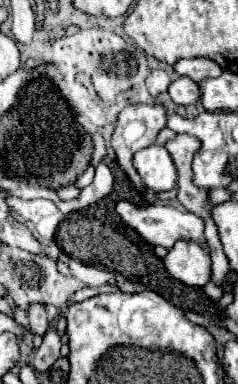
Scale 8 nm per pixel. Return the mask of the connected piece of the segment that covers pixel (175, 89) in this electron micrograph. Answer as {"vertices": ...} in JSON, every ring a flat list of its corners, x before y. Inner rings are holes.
{"vertices":[[177,78,171,86,169,86,169,96,175,104,195,104,201,98,199,86,197,82,193,82,191,78]]}

